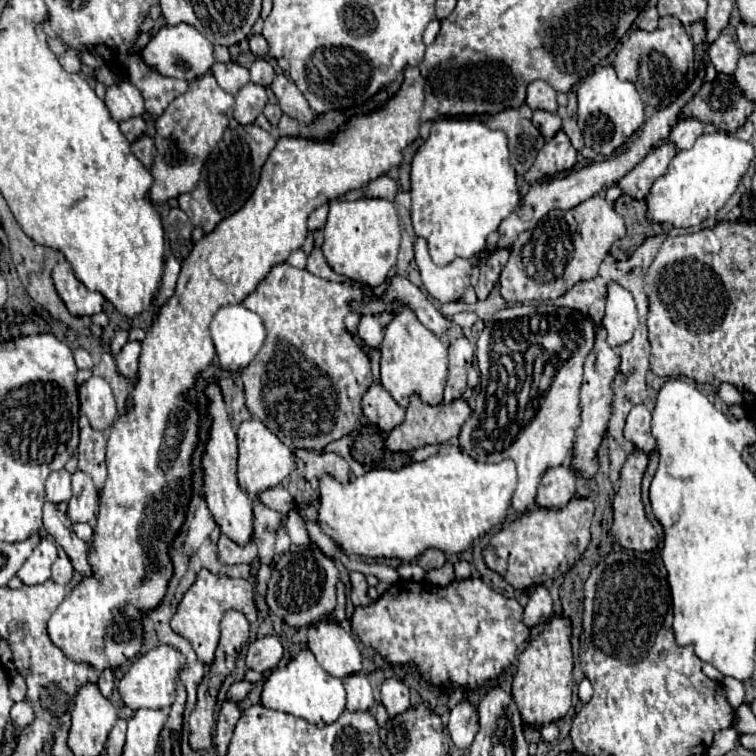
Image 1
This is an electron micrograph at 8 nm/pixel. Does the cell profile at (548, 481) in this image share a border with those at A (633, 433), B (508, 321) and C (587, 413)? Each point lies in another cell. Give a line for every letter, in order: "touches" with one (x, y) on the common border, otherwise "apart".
A: apart
B: touches (542, 477)
C: touches (573, 468)

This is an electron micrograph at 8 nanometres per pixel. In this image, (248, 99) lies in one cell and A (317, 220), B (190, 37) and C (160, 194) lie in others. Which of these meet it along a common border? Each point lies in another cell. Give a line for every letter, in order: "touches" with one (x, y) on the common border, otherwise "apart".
A: apart
B: apart
C: touches (233, 106)

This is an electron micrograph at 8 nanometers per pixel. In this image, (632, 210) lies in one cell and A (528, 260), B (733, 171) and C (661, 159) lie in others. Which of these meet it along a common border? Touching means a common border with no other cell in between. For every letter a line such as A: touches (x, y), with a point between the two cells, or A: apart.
A: touches (623, 221)
B: touches (649, 218)
C: touches (634, 198)

